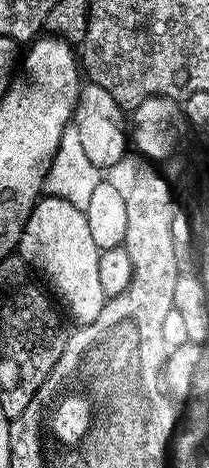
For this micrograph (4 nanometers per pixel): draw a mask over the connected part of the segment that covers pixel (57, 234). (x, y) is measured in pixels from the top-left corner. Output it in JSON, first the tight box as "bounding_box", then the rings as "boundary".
{"bounding_box":[18,195,105,324],"boundary":[[[48,195],[37,202],[22,229],[18,254],[33,272],[41,271],[52,282],[55,298],[68,306],[73,324],[89,323],[102,313],[105,298],[98,278],[100,250],[90,237],[84,212],[70,205],[70,201]]]}

